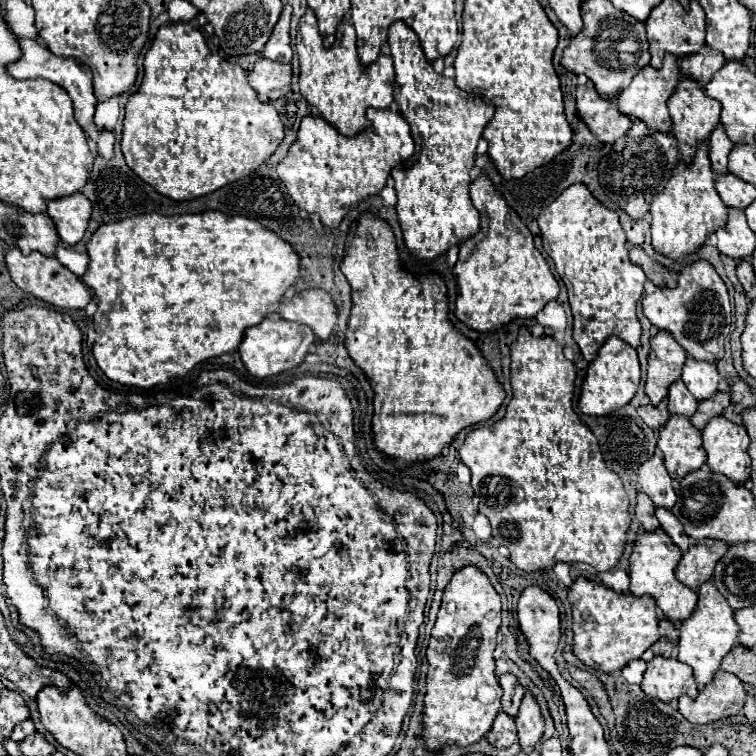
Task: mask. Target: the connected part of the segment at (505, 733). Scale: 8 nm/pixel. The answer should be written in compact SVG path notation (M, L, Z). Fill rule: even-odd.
M498 713L496 721L494 721L494 727L486 735L486 739L488 739L488 743L492 747L498 747L498 749L510 747L516 741L516 725L514 725L514 719L510 715Z

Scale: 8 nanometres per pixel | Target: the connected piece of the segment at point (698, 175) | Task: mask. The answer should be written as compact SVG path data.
M706 143L698 145L692 165L684 165L682 161L676 165L664 191L654 195L650 203L650 215L654 251L674 261L696 253L706 243L706 237L710 233L724 227L724 223L728 221L728 209L724 207L718 191L714 189L714 173L710 169Z

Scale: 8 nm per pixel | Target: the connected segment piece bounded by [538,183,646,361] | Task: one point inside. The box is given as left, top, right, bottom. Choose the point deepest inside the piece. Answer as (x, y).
(584, 239)

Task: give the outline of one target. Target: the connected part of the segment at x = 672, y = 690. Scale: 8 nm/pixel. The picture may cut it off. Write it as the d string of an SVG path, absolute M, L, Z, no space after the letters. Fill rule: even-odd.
M660 655L648 663L642 679L642 691L652 699L662 699L664 703L674 701L680 695L698 695L692 667L680 663L678 659L666 659Z

